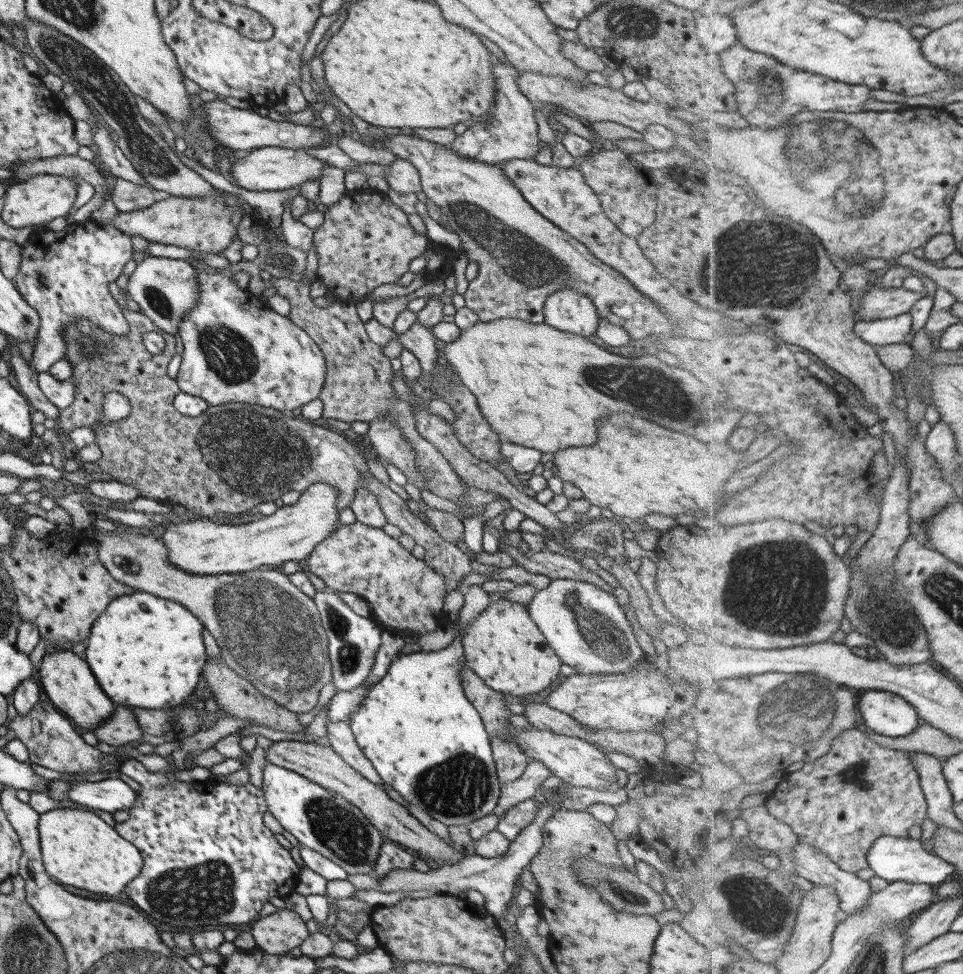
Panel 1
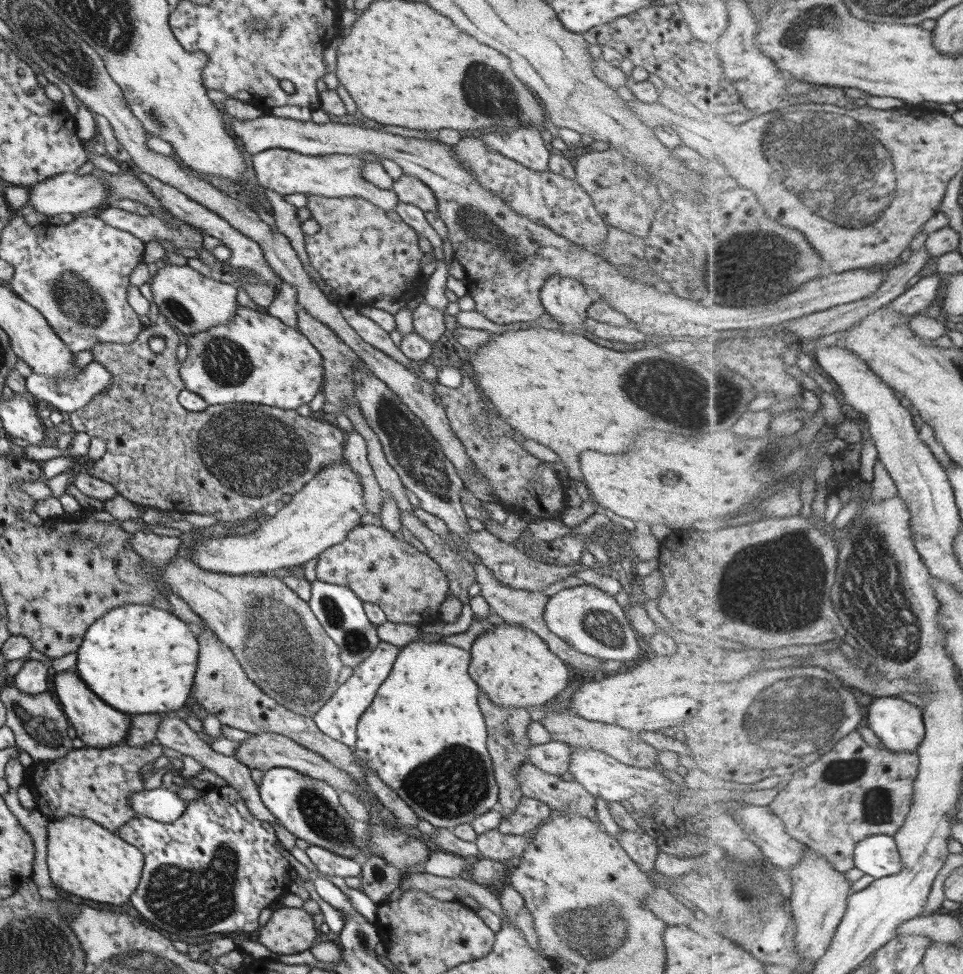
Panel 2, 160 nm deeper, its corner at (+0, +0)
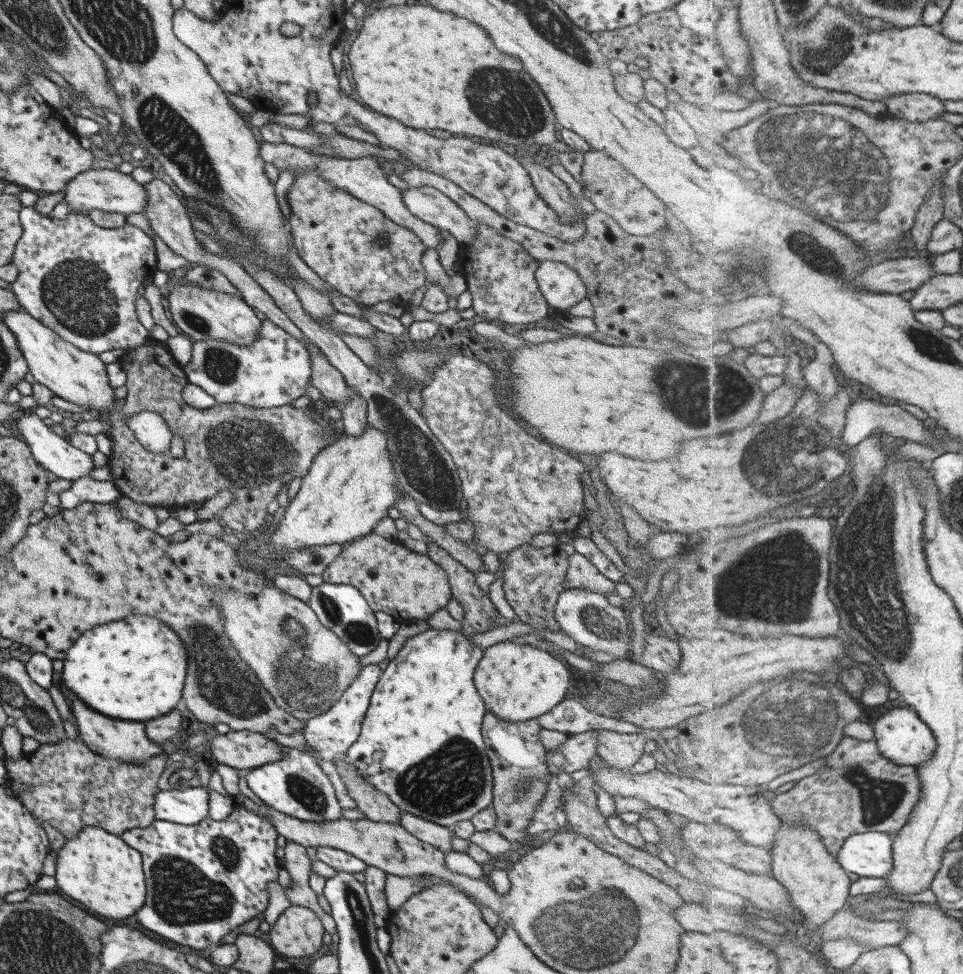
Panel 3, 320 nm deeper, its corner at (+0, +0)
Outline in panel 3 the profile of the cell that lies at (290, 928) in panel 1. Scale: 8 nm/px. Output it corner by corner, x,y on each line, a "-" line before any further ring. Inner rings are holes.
302,906
287,907
270,926
269,944
285,958
311,956
321,948
324,928
317,915

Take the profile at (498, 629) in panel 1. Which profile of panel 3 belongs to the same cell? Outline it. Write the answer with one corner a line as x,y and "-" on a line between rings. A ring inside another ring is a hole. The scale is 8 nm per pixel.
515,640
499,641
483,650
484,655
475,667
472,682
486,710
497,718
509,723
523,722
529,718
536,719
563,701
563,695
569,688
569,670
559,657
551,656
553,653
531,645
518,644

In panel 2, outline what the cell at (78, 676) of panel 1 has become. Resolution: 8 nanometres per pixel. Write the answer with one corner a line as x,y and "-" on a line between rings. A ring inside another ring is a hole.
74,668
61,671
61,673
51,671
49,685
50,692
64,712
68,723
75,730
76,738
84,742
85,746
107,748
123,744
130,727
130,717
123,716
121,712
115,712
113,708
97,700
97,696
83,684

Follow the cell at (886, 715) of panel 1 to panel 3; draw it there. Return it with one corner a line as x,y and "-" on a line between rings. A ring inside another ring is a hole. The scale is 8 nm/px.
893,707
879,716
874,722
875,742
886,756
886,761
901,766
922,766
934,758
938,750
938,740
929,725
921,720
918,712
909,708

